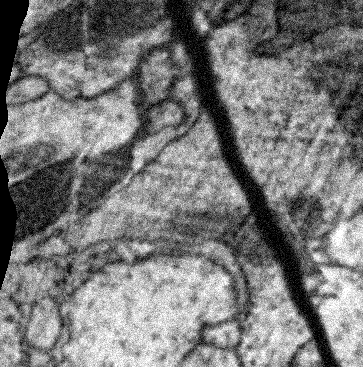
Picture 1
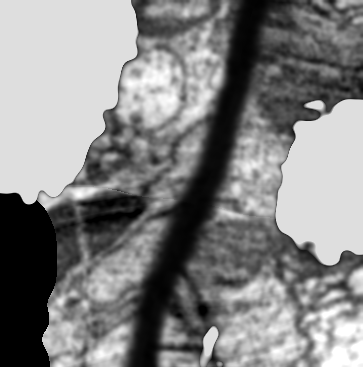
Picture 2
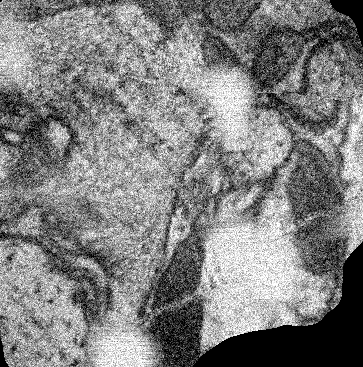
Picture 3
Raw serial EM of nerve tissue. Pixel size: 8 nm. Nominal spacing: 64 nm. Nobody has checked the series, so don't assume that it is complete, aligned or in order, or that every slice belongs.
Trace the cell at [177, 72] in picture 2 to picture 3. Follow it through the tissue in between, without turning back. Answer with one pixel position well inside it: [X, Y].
[257, 141]

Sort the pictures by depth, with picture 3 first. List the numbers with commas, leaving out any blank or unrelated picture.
3, 2, 1

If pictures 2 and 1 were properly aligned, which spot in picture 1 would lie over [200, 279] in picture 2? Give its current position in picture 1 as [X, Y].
[239, 265]

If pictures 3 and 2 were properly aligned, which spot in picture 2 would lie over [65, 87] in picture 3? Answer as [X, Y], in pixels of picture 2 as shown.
[237, 187]

